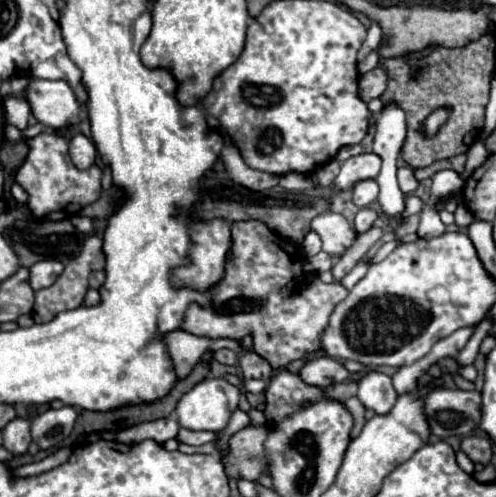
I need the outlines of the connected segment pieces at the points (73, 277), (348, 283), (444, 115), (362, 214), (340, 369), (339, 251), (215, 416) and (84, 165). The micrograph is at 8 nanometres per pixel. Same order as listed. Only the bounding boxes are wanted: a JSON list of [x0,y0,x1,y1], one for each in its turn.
[[32,235,106,323],[340,263,368,291],[424,109,448,135],[354,209,378,231],[300,357,352,387],[312,213,358,257],[174,379,240,431],[68,133,96,169]]

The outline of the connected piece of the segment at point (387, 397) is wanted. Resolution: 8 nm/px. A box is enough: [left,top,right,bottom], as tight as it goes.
[358,373,396,415]

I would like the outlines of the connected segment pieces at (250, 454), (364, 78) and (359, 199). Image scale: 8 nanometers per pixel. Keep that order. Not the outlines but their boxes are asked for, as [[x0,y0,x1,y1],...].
[[222,427,268,481],[360,67,386,103],[352,179,378,207]]

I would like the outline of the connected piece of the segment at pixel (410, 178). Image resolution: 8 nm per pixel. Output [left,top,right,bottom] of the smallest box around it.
[398,167,418,193]

